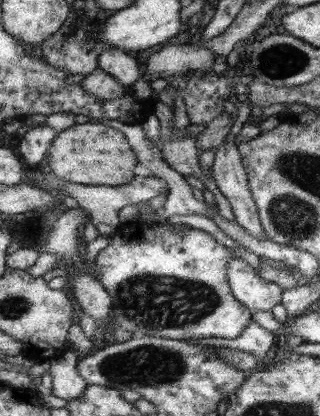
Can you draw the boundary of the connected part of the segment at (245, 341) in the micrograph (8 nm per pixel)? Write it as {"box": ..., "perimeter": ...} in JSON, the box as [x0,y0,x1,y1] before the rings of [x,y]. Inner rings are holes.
{"box":[195,320,276,367],"perimeter":[[[254,320],[248,326],[245,332],[242,333],[237,339],[223,339],[223,337],[203,337],[197,339],[195,343],[211,347],[225,347],[231,349],[240,349],[254,353],[260,365],[268,367],[269,363],[264,363],[263,359],[269,357],[268,353],[275,345],[276,332],[268,331],[258,325]]]}

